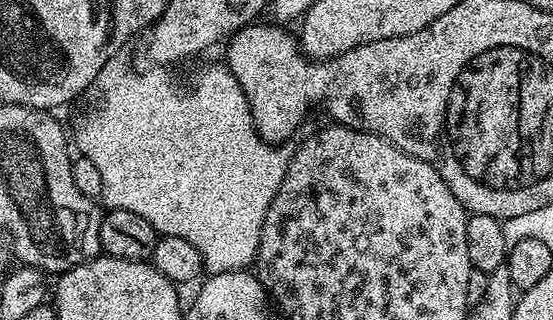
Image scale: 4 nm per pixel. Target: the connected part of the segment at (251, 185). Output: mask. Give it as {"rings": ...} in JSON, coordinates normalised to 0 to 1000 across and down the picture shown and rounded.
{"rings":[[[212,175],[208,181],[197,181],[192,203],[184,213],[184,225],[177,225],[170,259],[170,284],[174,281],[174,322],[146,363],[137,381],[137,444],[134,431],[134,456],[137,456],[143,478],[156,500],[166,503],[166,509],[177,522],[177,538],[184,550],[184,631],[195,656],[226,656],[228,663],[242,663],[250,675],[257,675],[257,688],[271,688],[271,700],[282,716],[284,734],[306,731],[307,738],[329,738],[329,750],[344,750],[344,763],[351,763],[351,775],[358,775],[358,788],[369,806],[369,844],[378,859],[400,856],[401,850],[416,850],[418,844],[448,844],[463,816],[463,778],[470,759],[470,728],[474,725],[474,700],[481,688],[481,663],[488,650],[488,638],[495,625],[495,613],[503,600],[503,588],[510,575],[510,563],[517,550],[517,525],[521,522],[521,500],[524,491],[524,469],[519,453],[506,450],[499,453],[490,444],[476,444],[470,431],[470,419],[463,406],[463,391],[456,372],[456,353],[452,350],[452,325],[445,313],[445,288],[438,288],[438,263],[420,234],[418,219],[412,216],[410,203],[398,200],[398,206],[376,206],[369,219],[369,247],[363,256],[354,256],[347,272],[342,275],[340,294],[324,294],[318,284],[318,269],[309,256],[307,247],[297,234],[297,225],[289,225],[284,244],[259,244],[235,197],[224,184],[224,175]]]}

